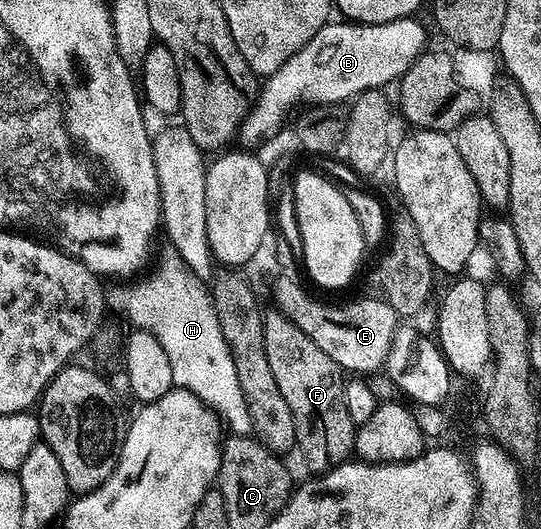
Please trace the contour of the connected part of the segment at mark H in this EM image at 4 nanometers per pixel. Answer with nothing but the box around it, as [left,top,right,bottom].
[106,261,253,434]

